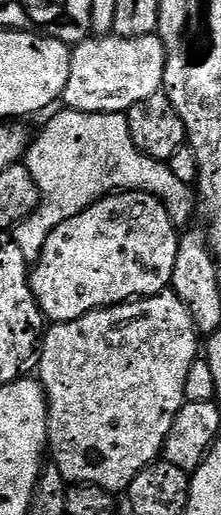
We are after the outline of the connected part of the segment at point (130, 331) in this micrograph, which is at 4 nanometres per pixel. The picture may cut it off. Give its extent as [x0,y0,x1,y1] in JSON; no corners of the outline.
[36,292,200,492]

